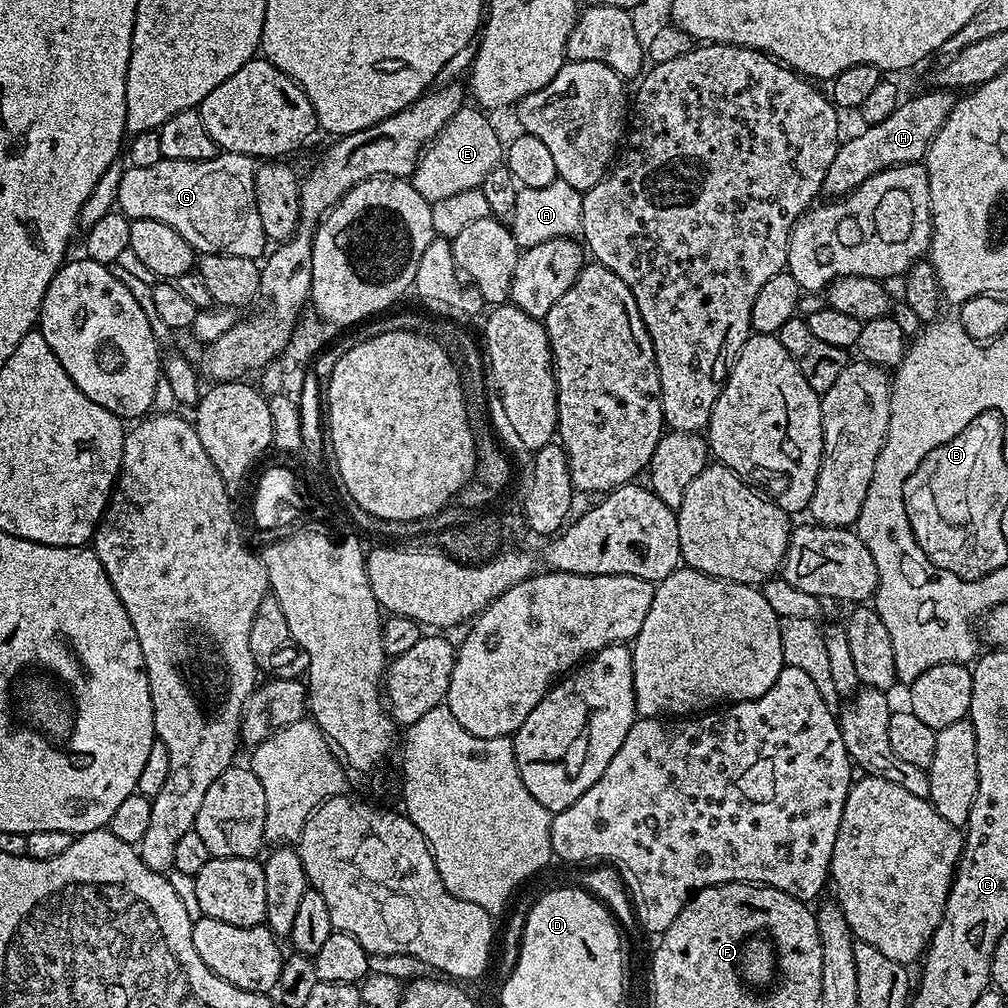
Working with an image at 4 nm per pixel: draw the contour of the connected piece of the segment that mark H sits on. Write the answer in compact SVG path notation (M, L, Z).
M931 91L924 92L921 96L912 96L909 100L901 99L888 118L861 127L861 132L849 140L847 137L837 147L834 162L830 162L830 170L826 170L823 195L828 198L843 198L876 172L893 168L895 164L921 163L927 157L928 148L938 130L942 130L954 103L951 91Z

